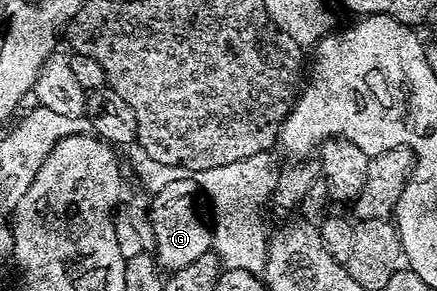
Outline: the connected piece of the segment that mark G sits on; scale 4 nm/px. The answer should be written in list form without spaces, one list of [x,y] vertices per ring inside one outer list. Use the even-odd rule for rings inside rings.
[[[183,178],[187,180],[171,180],[159,193],[155,192],[151,197],[151,220],[153,226],[153,238],[155,239],[155,247],[153,249],[154,259],[157,261],[160,269],[167,268],[168,273],[181,270],[185,266],[189,266],[189,262],[197,262],[197,258],[201,258],[201,254],[212,251],[213,248],[213,232],[210,227],[207,228],[199,221],[199,216],[195,213],[195,192],[197,196],[197,185],[194,179]]]

